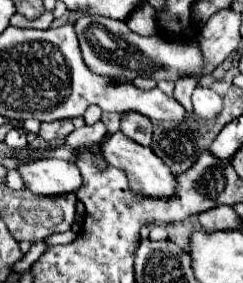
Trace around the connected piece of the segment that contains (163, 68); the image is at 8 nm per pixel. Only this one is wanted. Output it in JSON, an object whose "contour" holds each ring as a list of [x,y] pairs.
{"contour":[[[81,16],[75,22],[79,44],[81,44],[81,54],[87,64],[87,68],[95,74],[101,76],[121,76],[127,80],[133,80],[137,76],[141,78],[153,78],[155,82],[159,80],[169,80],[177,82],[185,76],[201,78],[203,76],[203,66],[205,58],[203,52],[197,44],[179,44],[179,42],[169,42],[163,36],[141,36],[129,30],[129,26],[121,20],[107,18],[107,16]]]}

